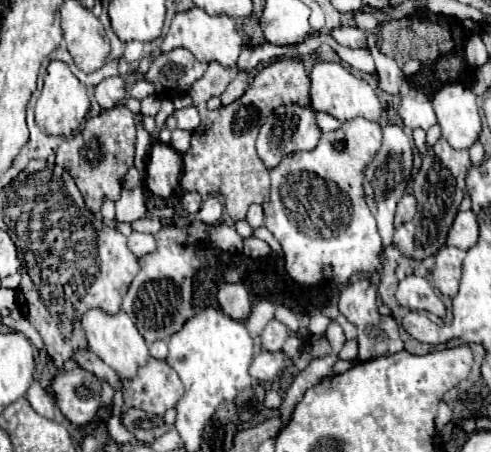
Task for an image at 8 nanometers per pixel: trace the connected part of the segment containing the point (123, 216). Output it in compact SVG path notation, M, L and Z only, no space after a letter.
M139 185L135 189L123 189L119 199L115 201L117 207L117 221L121 223L133 223L141 217L145 217L145 187Z

